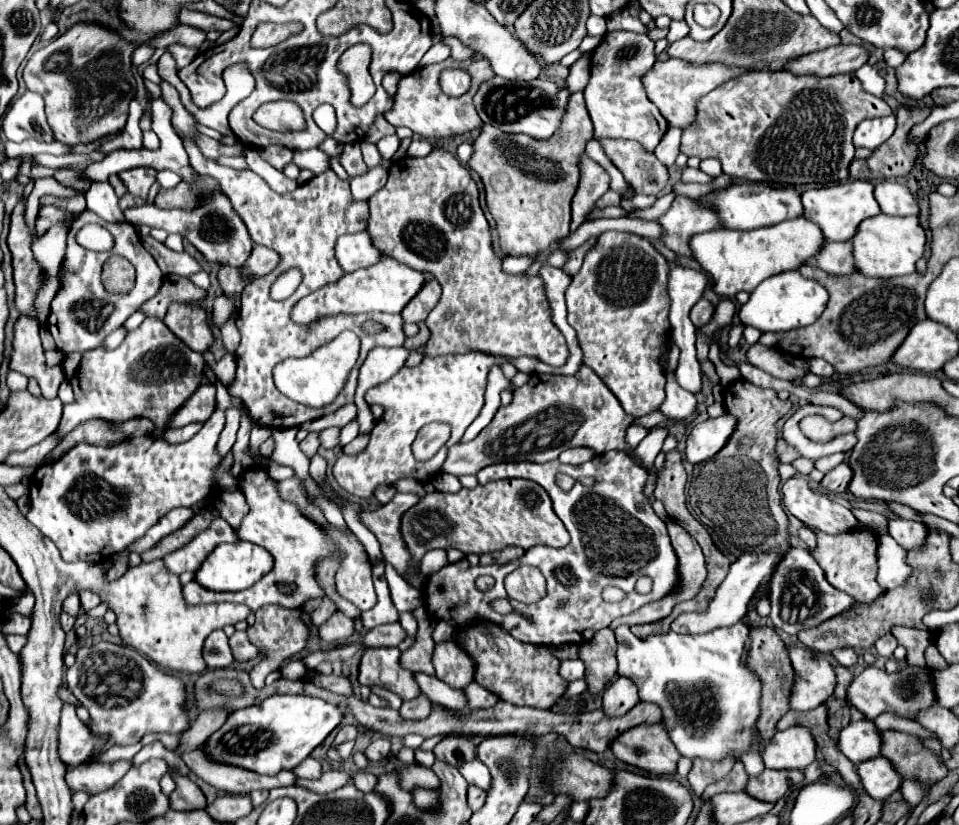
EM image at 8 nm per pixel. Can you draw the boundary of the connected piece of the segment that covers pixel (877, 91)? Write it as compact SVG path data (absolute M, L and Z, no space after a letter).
M864 64L862 68L858 68L856 78L862 82L862 88L874 96L882 96L884 90L884 78L880 78L880 74L876 72L876 68L872 68L870 64Z

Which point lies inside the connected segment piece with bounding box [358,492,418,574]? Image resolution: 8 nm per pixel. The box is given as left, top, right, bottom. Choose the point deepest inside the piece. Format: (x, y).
(384, 523)

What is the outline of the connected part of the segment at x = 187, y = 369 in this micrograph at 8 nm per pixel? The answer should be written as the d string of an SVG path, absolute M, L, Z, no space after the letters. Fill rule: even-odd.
M146 318L136 330L126 334L116 350L104 352L96 348L84 354L68 354L68 358L62 360L62 368L76 392L74 402L64 404L56 436L62 442L76 426L100 418L110 422L144 416L150 418L158 430L164 430L164 422L168 422L172 410L180 408L200 384L204 366L204 356L184 346L184 342L180 342L162 320L156 322L156 318Z

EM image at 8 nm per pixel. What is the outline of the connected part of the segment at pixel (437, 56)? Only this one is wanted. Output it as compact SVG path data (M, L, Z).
M438 42L438 44L434 44L434 46L428 50L428 54L424 54L424 58L420 60L420 66L424 68L424 66L436 64L436 62L444 62L448 56L450 56L450 46Z

